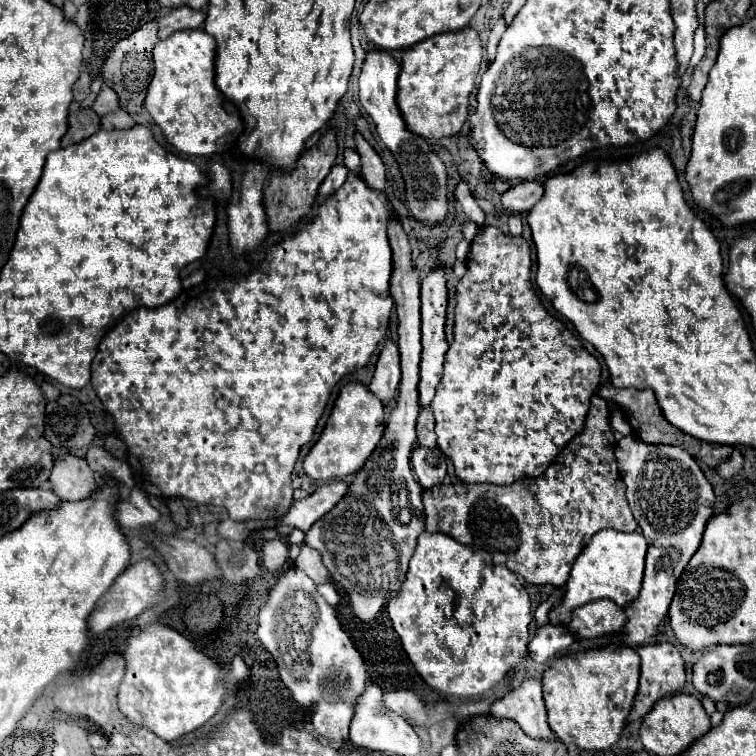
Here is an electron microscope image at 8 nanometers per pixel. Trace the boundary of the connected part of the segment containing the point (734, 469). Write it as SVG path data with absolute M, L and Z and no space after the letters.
M736 449L736 453L732 453L730 455L730 459L726 461L726 463L722 463L722 465L718 465L718 469L716 469L716 473L722 477L722 479L732 479L736 473L740 473L742 471L742 465L744 465L744 459L742 459L742 453Z

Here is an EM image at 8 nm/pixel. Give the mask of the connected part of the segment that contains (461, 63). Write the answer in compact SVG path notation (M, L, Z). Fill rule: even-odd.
M470 25L464 31L432 35L432 39L424 39L404 51L398 77L398 107L412 133L426 139L440 139L452 137L464 127L482 55L482 39Z

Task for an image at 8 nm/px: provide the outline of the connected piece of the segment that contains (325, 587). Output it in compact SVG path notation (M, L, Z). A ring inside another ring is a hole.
M322 583L322 585L316 585L316 591L318 591L330 605L338 605L340 595L338 595L334 583Z

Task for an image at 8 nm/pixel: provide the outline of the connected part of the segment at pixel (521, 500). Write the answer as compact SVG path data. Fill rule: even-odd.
M600 395L592 397L584 429L578 433L538 477L524 477L512 485L492 485L492 483L454 483L454 485L436 485L424 491L424 511L426 511L426 531L428 533L446 533L458 543L484 549L492 555L494 563L506 565L516 575L522 575L526 583L534 585L554 585L564 587L570 577L570 567L574 559L582 553L590 537L600 529L616 531L636 531L638 523L628 507L626 489L620 487L620 471L614 457L614 431L610 427L608 405Z

